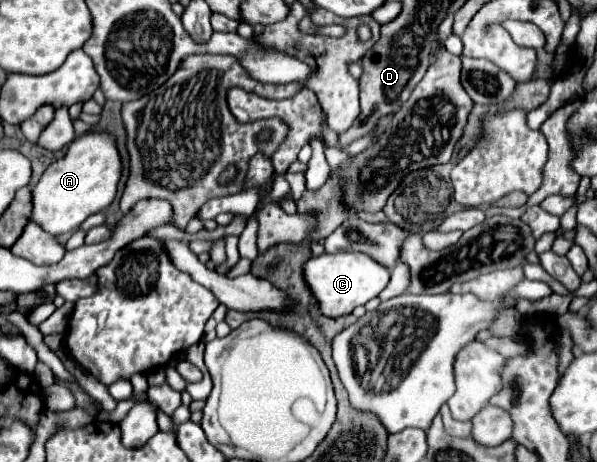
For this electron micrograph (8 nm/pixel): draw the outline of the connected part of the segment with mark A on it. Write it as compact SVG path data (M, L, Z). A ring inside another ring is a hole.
M106 131L80 135L70 143L64 159L52 163L32 189L34 209L30 221L40 223L50 235L76 231L88 215L104 211L114 201L120 177L122 157L116 147L116 137Z

